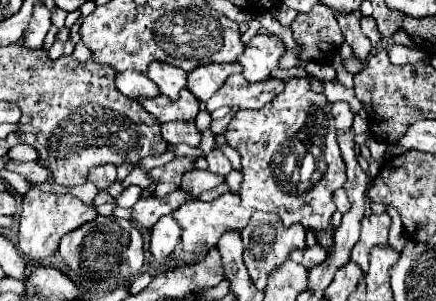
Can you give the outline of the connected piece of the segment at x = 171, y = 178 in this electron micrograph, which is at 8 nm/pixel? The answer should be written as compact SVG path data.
M179 156L179 158L175 158L173 162L169 162L169 164L165 164L165 166L153 168L153 170L149 172L149 178L151 178L151 182L173 182L173 184L179 186L183 172L191 170L191 168L193 168L193 162L195 162L195 158Z

